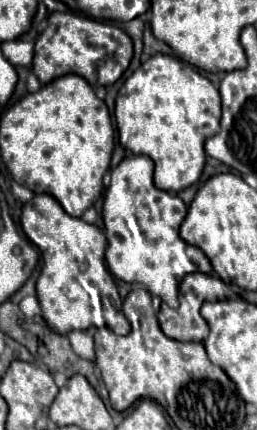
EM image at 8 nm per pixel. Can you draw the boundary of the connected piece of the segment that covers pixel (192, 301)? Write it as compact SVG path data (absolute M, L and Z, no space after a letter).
M191 272L183 278L183 282L179 285L179 308L169 308L167 304L161 304L157 318L159 326L163 333L182 342L203 342L209 336L209 326L201 316L201 304L207 300L227 300L227 298L235 298L239 296L237 292L233 292L221 278L211 276L211 274L203 274L203 272Z

